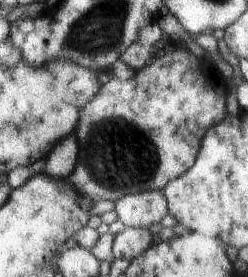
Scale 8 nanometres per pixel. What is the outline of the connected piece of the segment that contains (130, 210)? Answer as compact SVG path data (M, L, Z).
M144 190L137 194L128 194L115 201L117 219L126 228L149 228L168 213L166 197L160 190Z

